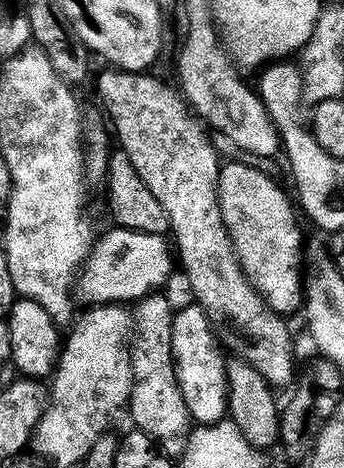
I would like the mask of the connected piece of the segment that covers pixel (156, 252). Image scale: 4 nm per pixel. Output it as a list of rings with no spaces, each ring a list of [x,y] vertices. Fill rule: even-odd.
[[[119,226],[111,227],[102,236],[100,234],[74,282],[74,300],[90,306],[118,304],[138,301],[160,290],[171,273],[171,259],[173,263],[170,244],[164,240],[166,238],[160,234],[137,232]]]

